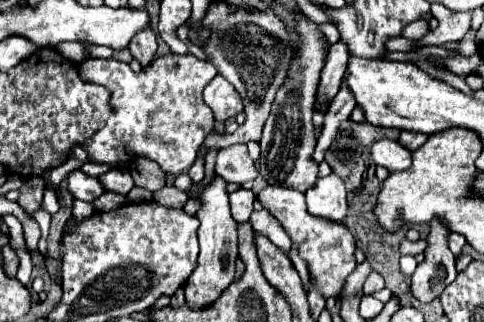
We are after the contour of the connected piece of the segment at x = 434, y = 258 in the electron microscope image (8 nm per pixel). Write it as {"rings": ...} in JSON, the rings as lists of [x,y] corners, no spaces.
{"rings":[[[431,219],[431,231],[427,237],[427,249],[423,263],[417,265],[411,277],[411,293],[423,303],[433,301],[441,295],[441,291],[457,277],[455,255],[447,247],[447,237],[451,231],[439,223],[439,219]]]}

